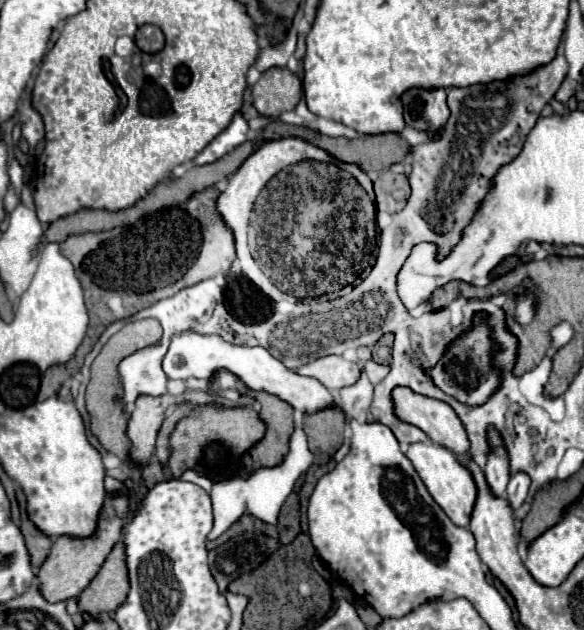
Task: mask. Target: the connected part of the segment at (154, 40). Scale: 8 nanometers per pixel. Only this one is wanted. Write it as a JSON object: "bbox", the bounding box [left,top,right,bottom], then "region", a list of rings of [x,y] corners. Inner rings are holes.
{"bbox":[135,26,165,54],"region":[[[141,26],[135,34],[135,44],[147,52],[147,54],[157,54],[159,50],[165,48],[165,36],[161,32],[161,28],[157,26]]]}

